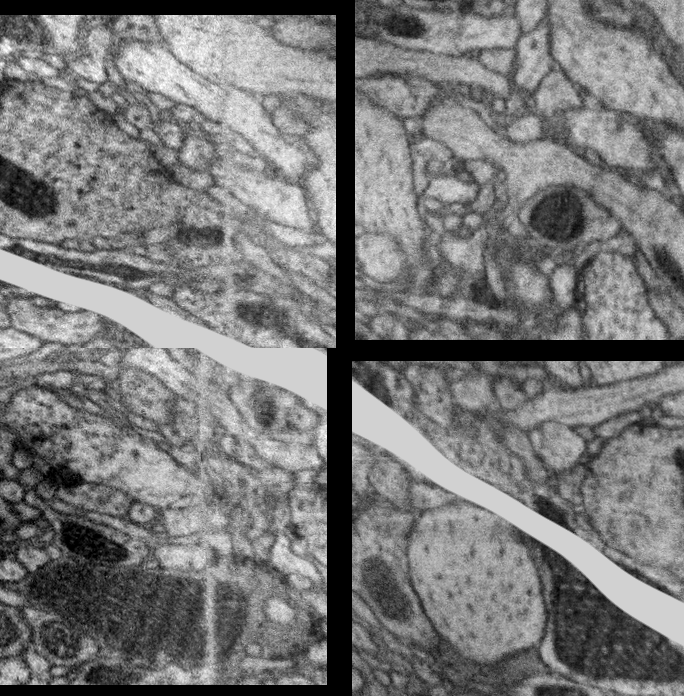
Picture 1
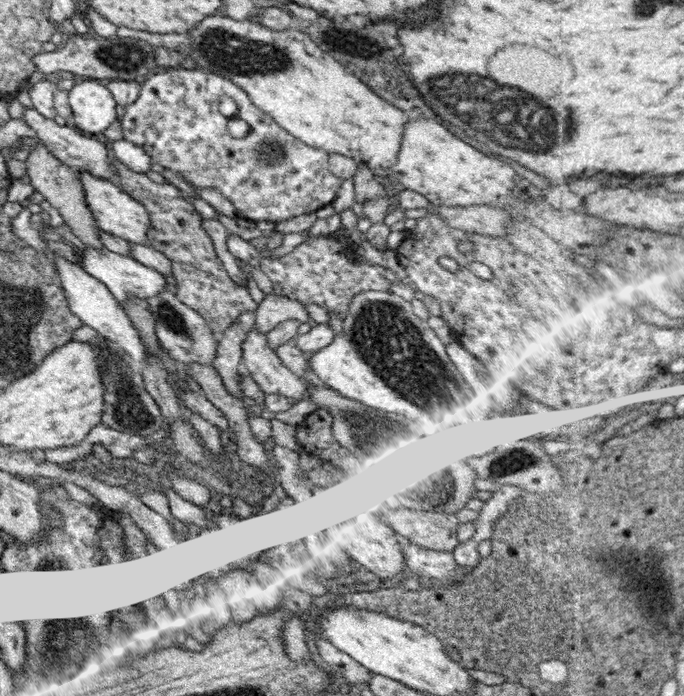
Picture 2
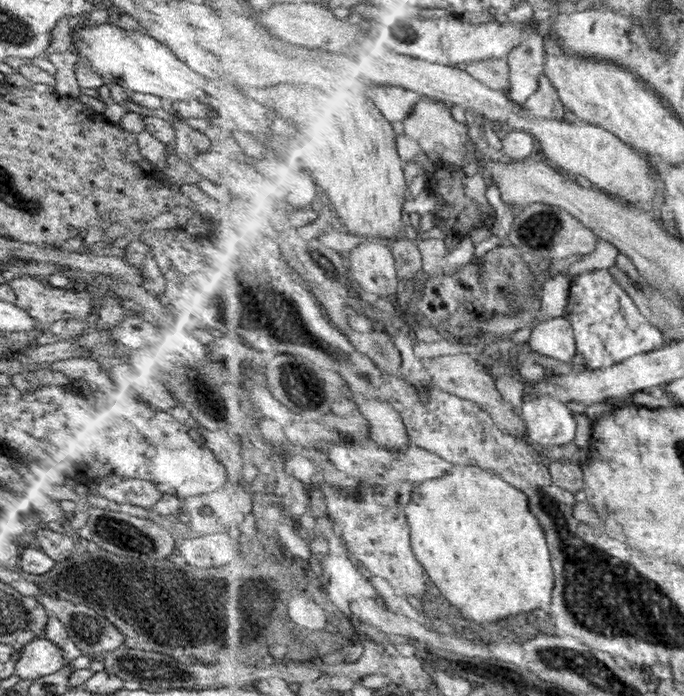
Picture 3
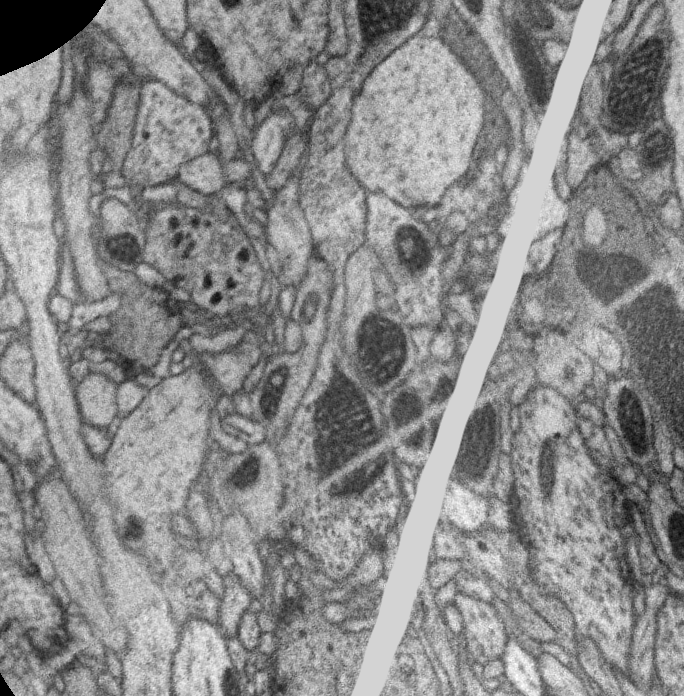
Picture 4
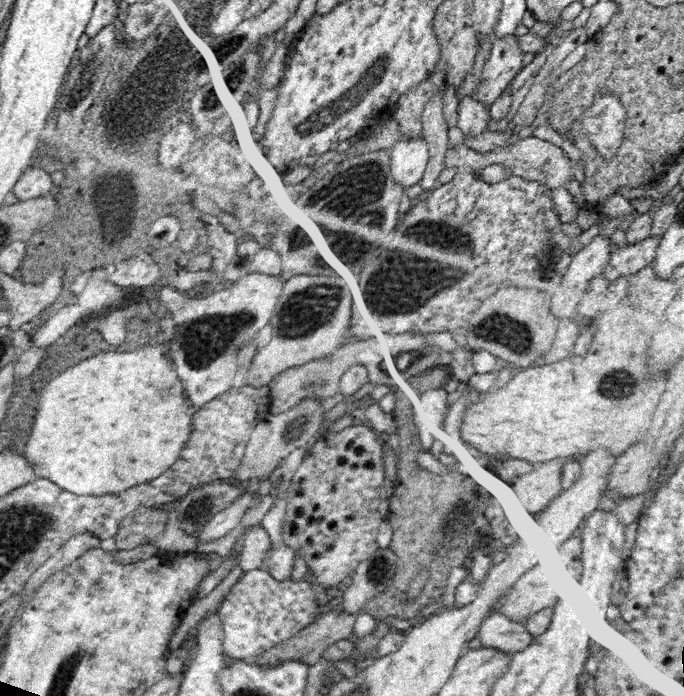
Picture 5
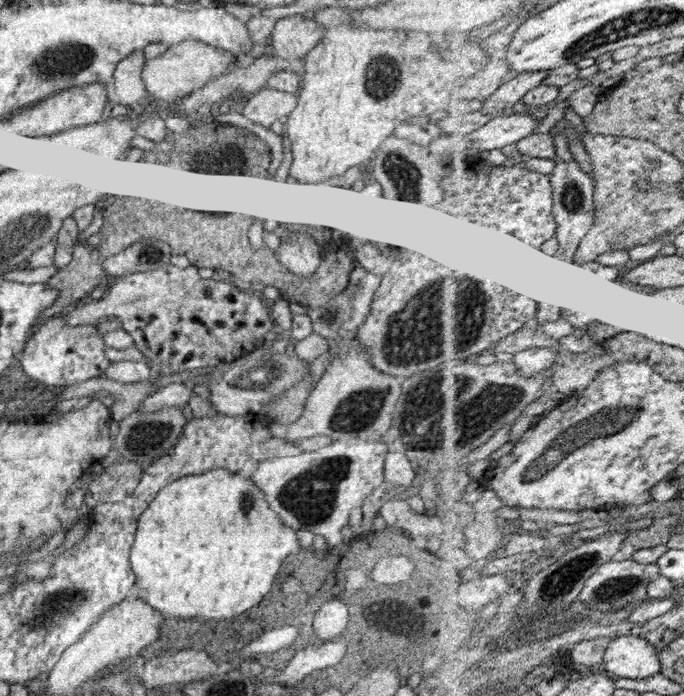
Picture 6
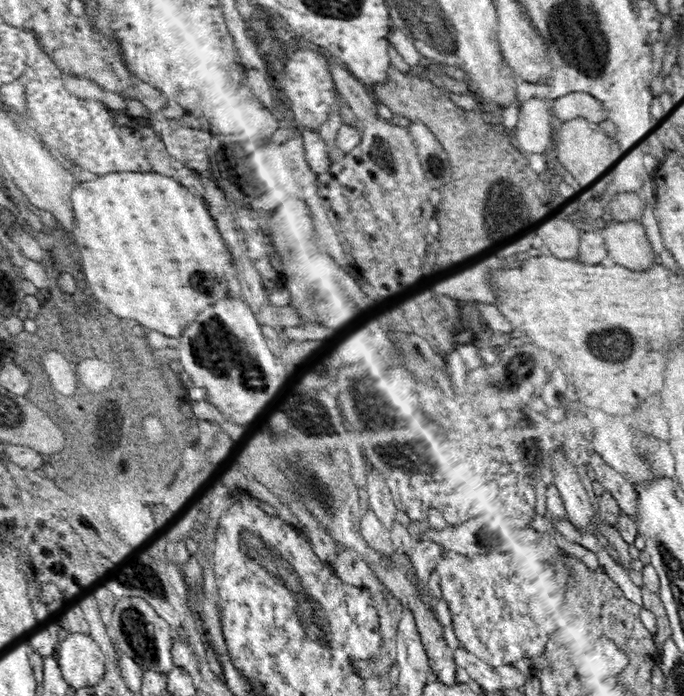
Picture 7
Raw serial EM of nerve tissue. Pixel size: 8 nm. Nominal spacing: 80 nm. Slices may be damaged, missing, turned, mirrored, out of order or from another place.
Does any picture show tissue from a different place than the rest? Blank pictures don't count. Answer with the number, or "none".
2

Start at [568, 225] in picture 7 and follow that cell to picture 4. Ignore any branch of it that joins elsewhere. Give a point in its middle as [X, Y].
[96, 400]

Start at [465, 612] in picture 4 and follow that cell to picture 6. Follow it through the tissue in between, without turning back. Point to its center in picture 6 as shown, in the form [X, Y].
[670, 272]

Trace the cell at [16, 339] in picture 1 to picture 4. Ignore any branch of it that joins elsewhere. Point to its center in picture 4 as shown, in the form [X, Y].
[522, 671]

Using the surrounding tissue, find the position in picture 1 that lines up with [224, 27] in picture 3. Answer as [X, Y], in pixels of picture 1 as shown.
[225, 31]

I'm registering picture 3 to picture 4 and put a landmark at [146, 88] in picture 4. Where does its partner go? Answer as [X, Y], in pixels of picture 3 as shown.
[661, 335]

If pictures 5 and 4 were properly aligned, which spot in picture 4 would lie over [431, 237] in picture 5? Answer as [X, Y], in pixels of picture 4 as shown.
[362, 477]

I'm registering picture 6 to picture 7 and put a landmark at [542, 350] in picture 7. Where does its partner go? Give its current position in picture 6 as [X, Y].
[377, 137]

